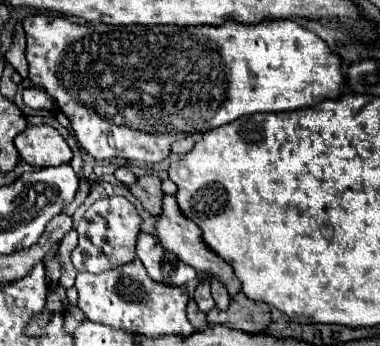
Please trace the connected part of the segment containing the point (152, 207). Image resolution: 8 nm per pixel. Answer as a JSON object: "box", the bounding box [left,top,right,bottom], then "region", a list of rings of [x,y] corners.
{"box":[128,175,162,215],"region":[[[146,175],[138,177],[134,185],[128,187],[130,193],[142,203],[142,207],[152,213],[160,215],[160,203],[162,203],[162,189],[160,189],[160,179],[156,175]]]}

